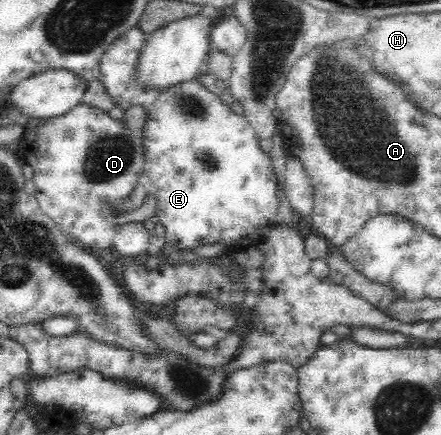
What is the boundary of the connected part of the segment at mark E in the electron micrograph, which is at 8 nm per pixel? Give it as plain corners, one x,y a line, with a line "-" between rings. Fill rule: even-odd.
140,27
130,28
110,44
99,64
98,79
115,104
125,111
131,106
142,106
147,114
141,138
145,150
144,172
138,178
133,194
118,202
113,210
117,214
136,210
143,204
144,198
154,195
158,200
155,218
164,227
163,236
168,245
183,251
218,242
226,247
258,246
263,237
275,228
279,206
277,177
271,164
271,154
260,149
260,139
248,119
235,113
222,102
219,95
208,91
199,82
186,81
161,91
154,87
142,87
136,80
136,66
146,39
147,34

